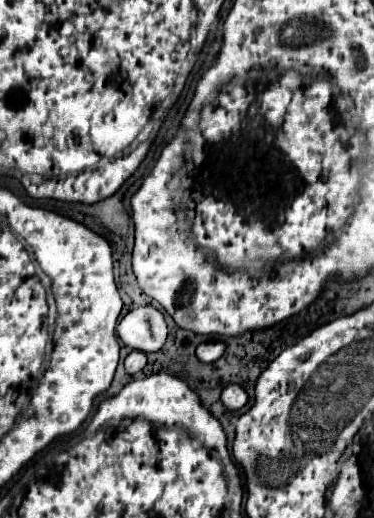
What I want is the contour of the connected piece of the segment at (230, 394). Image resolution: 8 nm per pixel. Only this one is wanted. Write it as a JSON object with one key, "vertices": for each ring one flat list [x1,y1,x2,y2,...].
{"vertices":[[229,383,229,385,225,385,223,391,221,391,221,401,223,401,223,405,225,405,227,409,235,411,235,409,241,409,241,407,247,403,247,393,245,393,239,385]]}

